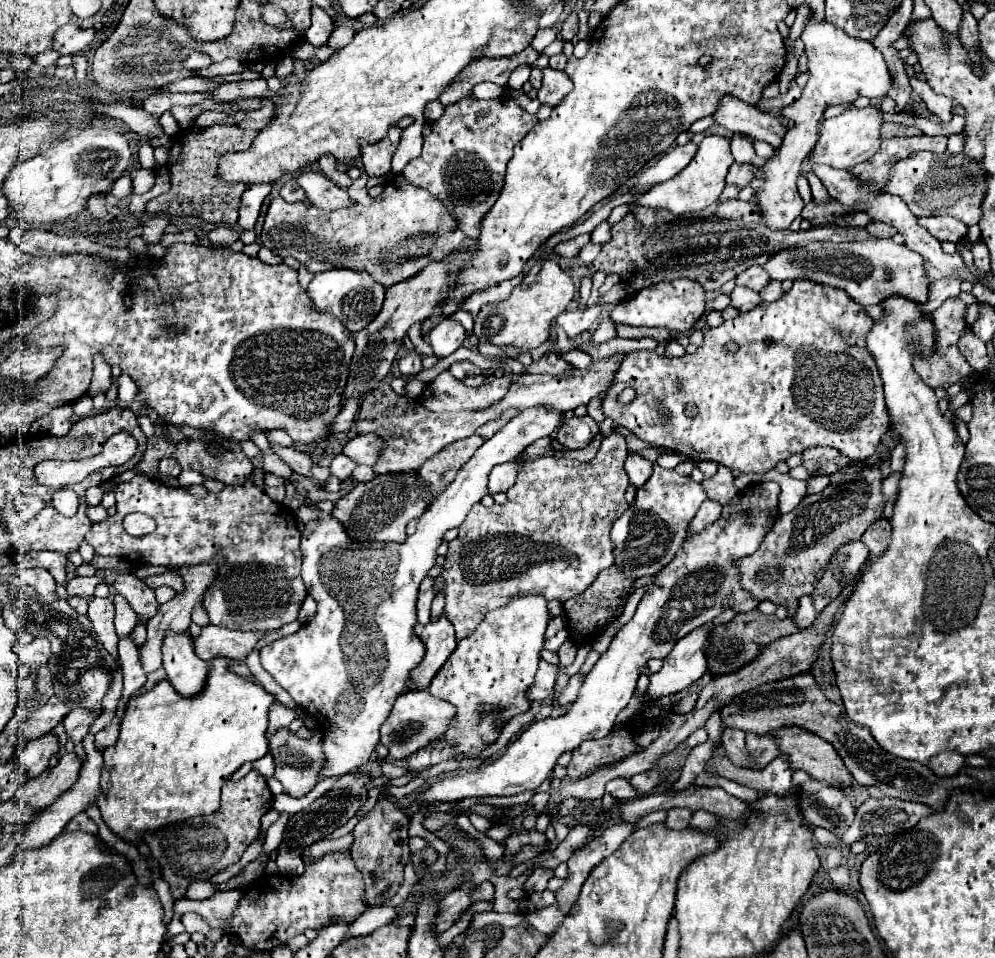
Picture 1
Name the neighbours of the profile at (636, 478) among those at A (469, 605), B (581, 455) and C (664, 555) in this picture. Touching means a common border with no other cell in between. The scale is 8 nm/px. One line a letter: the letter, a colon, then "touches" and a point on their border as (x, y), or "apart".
A: touches (625, 469)
B: apart
C: touches (648, 477)

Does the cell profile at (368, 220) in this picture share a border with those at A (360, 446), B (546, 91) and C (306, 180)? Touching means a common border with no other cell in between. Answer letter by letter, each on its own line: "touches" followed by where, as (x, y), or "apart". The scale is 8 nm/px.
A: apart
B: apart
C: touches (326, 209)

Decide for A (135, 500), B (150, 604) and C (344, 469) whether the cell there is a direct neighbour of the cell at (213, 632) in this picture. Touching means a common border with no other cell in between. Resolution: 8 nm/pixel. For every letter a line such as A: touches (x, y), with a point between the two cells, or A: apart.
A: touches (238, 629)
B: apart
C: apart

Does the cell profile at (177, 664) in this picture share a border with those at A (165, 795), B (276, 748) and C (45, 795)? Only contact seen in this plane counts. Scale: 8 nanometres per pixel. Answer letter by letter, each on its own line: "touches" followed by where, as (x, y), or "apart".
A: touches (198, 691)
B: apart
C: apart

